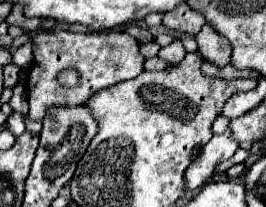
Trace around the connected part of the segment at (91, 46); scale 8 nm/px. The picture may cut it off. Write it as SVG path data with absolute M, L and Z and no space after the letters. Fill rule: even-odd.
M39 32L33 38L33 64L27 74L29 94L29 120L39 122L53 106L79 106L85 104L95 92L111 88L123 80L131 80L143 72L145 58L139 54L139 44L127 32ZM65 68L75 68L83 82L77 88L57 86L57 74Z

